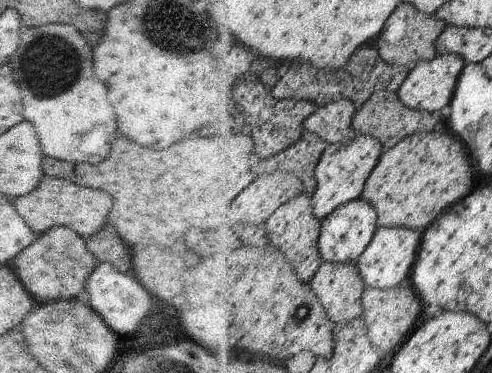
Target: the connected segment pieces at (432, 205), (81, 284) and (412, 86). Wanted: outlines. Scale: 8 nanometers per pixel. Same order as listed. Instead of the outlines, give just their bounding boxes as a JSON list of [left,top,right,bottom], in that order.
[[362,129,474,232],[7,225,101,305],[401,53,467,113]]

